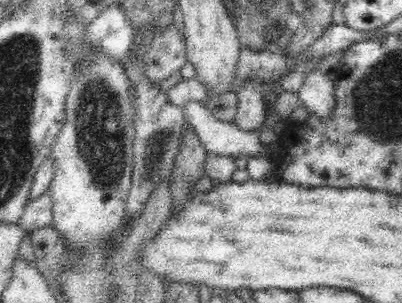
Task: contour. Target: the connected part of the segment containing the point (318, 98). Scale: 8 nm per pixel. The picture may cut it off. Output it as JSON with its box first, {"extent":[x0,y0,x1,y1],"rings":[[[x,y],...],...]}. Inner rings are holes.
{"extent":[299,68,334,118],"rings":[[[315,68],[305,74],[301,82],[299,101],[312,115],[328,118],[334,110],[334,91],[332,78]]]}

